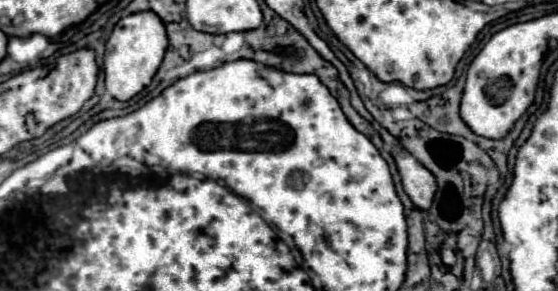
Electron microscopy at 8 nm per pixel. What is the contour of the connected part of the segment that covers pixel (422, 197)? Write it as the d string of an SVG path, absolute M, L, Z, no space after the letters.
M379 126L379 134L381 134L383 142L387 142L391 146L391 154L399 168L405 192L409 194L409 198L413 200L413 204L417 208L427 210L435 196L435 176L425 166L419 166L419 162L415 162L415 158L411 158L411 154L407 150L403 150L399 140L395 136L391 136L385 128Z

